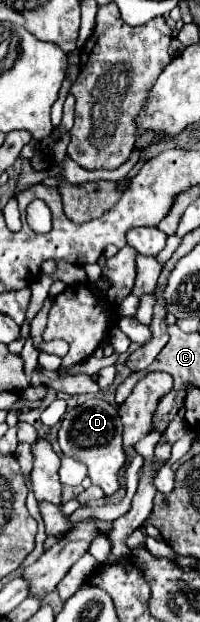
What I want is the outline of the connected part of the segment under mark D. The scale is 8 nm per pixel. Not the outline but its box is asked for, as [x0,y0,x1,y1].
[59,397,125,495]

